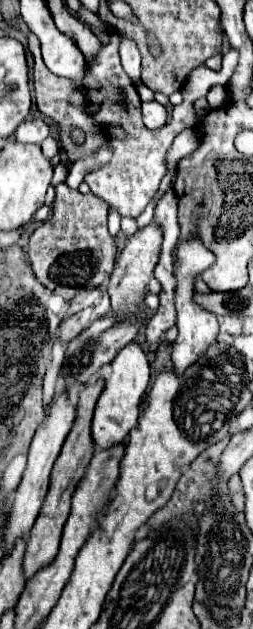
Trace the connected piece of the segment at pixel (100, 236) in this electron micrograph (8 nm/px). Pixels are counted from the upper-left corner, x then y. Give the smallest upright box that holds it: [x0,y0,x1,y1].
[28,182,116,300]

